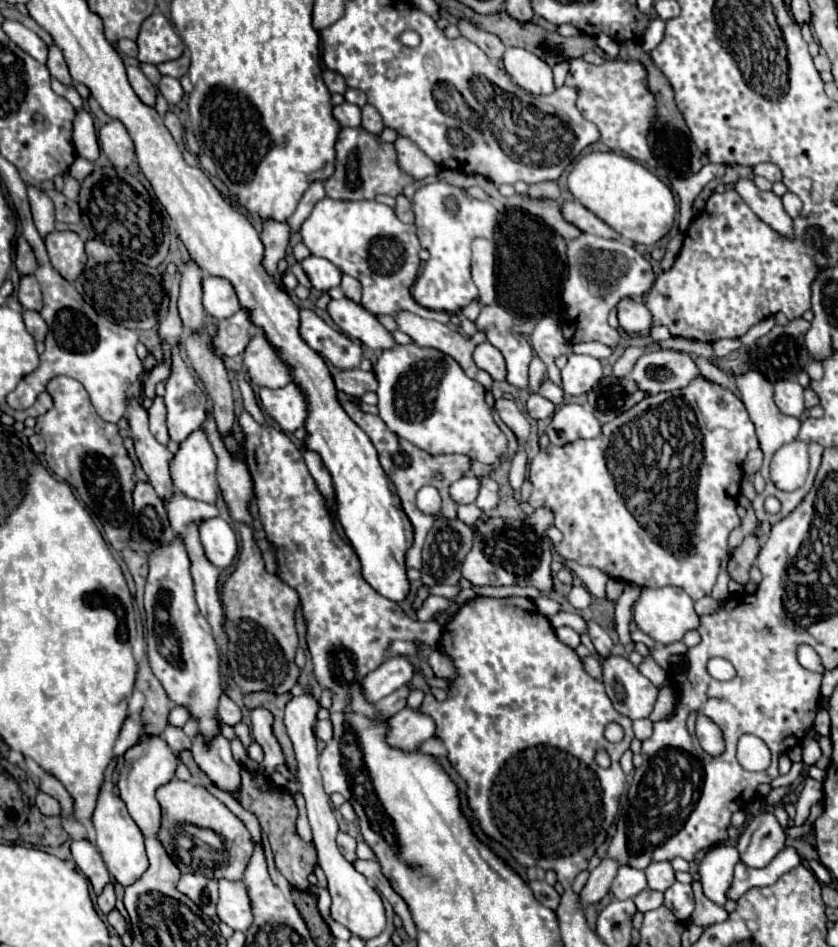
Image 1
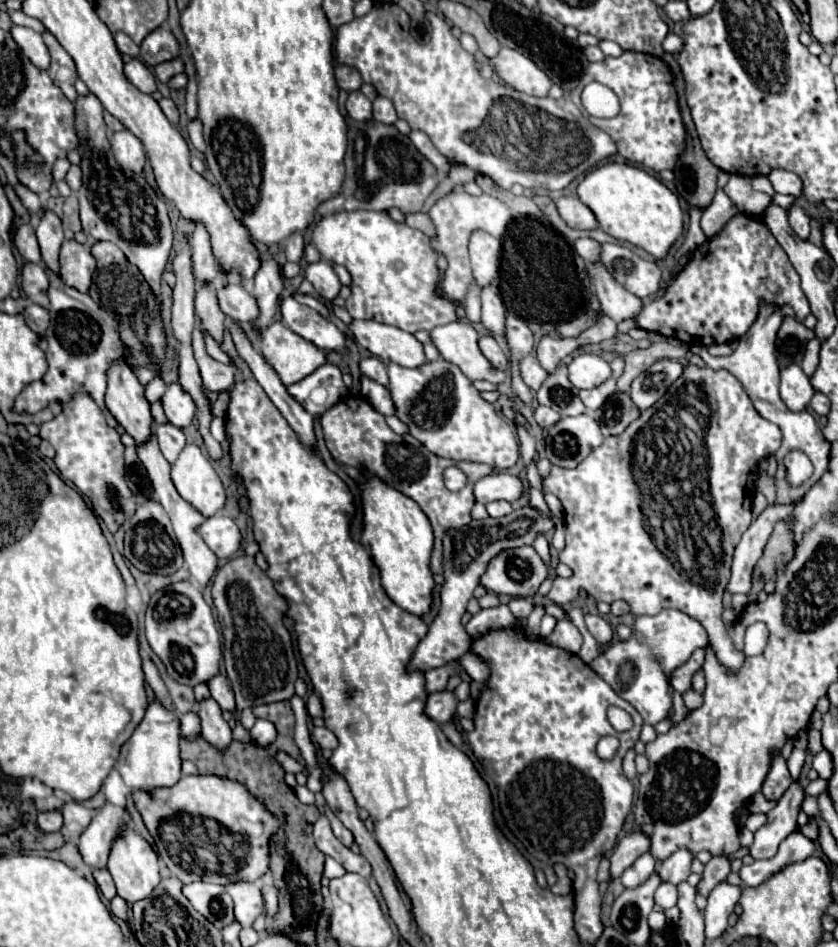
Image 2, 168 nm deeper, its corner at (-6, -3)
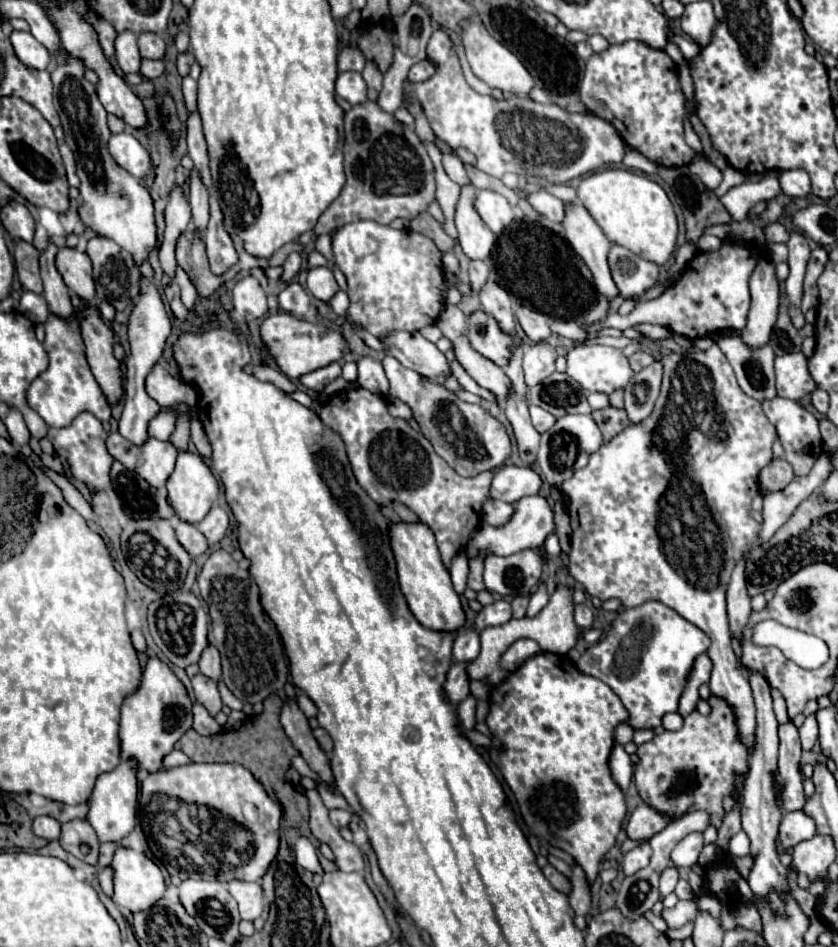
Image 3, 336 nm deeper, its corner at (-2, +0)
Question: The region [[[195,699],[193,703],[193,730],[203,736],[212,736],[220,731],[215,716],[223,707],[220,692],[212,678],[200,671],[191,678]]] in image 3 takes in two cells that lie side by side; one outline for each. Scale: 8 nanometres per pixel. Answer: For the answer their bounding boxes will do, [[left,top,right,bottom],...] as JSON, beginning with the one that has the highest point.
[[191,671,223,717],[193,701,220,736]]

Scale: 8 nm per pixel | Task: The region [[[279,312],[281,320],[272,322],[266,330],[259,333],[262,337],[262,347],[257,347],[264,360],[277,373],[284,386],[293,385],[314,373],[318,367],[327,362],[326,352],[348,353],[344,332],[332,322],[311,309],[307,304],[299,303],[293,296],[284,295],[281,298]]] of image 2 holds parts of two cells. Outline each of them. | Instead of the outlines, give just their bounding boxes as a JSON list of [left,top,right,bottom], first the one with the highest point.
[[279,295,348,353],[258,320,327,386]]

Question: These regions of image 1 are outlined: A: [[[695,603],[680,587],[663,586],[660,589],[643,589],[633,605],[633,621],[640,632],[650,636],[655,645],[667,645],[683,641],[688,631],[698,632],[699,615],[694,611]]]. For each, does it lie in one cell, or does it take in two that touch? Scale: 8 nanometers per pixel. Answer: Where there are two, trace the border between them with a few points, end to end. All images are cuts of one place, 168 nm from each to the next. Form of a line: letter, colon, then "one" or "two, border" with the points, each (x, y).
A: one

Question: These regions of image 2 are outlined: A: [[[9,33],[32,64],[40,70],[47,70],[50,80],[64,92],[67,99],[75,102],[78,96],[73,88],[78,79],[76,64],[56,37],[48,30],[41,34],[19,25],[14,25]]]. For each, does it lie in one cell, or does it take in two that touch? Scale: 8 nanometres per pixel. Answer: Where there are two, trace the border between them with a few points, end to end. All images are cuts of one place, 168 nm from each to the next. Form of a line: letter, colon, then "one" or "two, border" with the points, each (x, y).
A: two, border (42, 34), (43, 42), (50, 55), (47, 70)

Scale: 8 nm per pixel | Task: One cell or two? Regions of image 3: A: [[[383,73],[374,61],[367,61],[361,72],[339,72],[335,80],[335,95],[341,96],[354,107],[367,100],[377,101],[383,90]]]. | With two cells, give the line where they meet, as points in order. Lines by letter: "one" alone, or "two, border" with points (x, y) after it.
A: two, border (361, 72), (366, 84), (366, 96), (369, 99)

